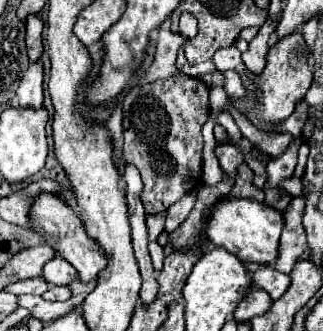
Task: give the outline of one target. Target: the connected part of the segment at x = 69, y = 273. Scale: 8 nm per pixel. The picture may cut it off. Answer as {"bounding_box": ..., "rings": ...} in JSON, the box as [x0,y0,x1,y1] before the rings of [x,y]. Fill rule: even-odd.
{"bounding_box":[43,257,77,285],"rings":[[[53,257],[43,267],[43,279],[51,285],[69,285],[71,279],[77,279],[77,271],[65,259]]]}

